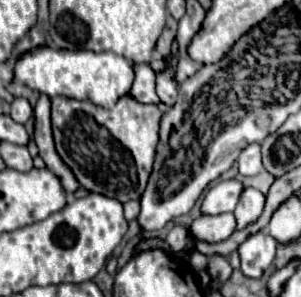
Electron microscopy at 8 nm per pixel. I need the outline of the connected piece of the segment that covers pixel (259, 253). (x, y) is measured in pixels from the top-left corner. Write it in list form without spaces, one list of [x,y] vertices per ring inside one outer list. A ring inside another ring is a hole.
[[[258,231],[246,237],[246,241],[238,247],[238,253],[242,261],[242,273],[246,277],[262,277],[262,273],[274,259],[276,239],[272,239],[272,235],[268,235],[266,231]]]

